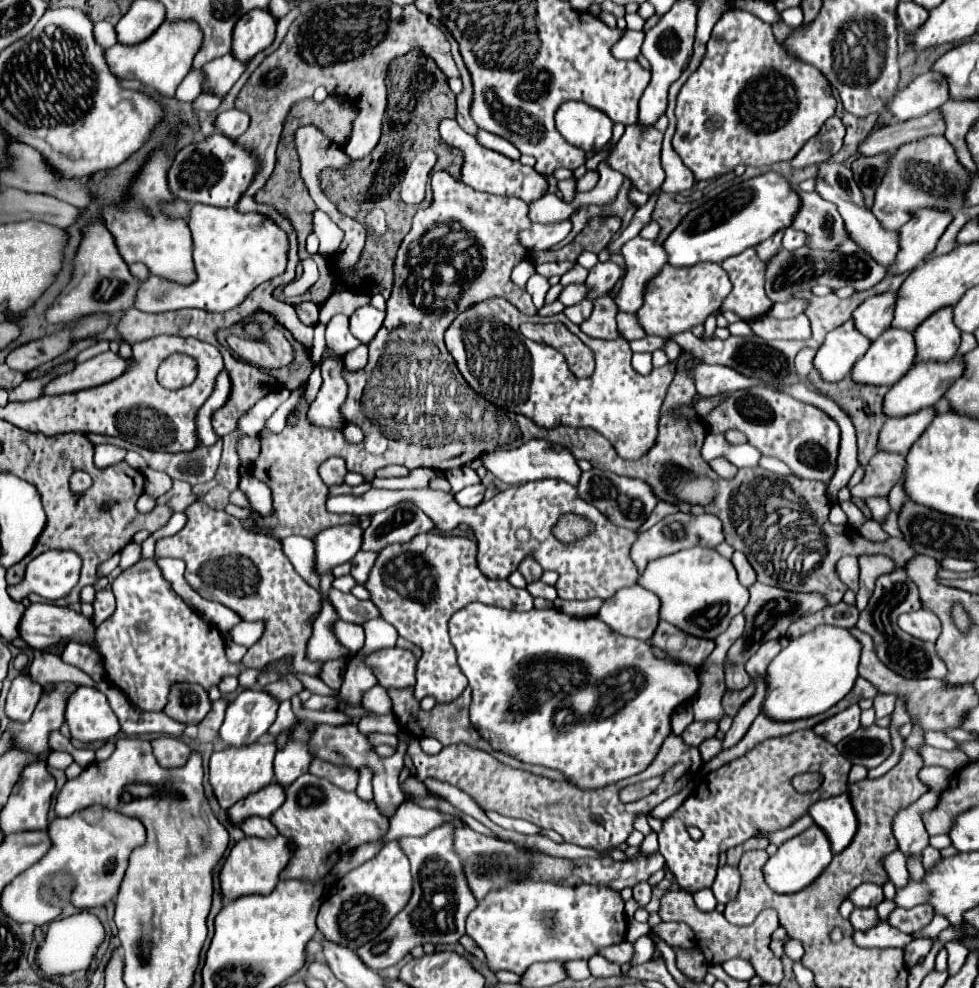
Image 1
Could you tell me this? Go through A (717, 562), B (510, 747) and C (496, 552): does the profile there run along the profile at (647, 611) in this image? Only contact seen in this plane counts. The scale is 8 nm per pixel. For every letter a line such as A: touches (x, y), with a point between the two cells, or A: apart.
A: touches (653, 594)
B: touches (620, 634)
C: touches (619, 590)

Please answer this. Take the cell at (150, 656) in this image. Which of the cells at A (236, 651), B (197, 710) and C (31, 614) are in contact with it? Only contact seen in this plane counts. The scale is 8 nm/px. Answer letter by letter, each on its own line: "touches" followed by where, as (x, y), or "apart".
A: touches (227, 658)
B: touches (182, 681)
C: touches (94, 635)

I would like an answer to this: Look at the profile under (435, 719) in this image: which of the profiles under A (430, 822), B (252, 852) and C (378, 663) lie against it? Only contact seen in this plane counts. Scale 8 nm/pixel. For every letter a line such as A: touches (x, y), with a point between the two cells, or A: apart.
A: apart
B: apart
C: touches (400, 689)

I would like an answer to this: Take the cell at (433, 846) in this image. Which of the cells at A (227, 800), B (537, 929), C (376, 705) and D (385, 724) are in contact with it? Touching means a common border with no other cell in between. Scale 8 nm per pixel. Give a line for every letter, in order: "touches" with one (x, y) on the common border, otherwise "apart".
A: apart
B: touches (467, 916)
C: apart
D: apart

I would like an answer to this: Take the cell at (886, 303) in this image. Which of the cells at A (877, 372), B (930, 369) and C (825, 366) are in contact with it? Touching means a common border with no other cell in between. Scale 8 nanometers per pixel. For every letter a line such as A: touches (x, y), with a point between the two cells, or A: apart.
A: touches (880, 334)
B: apart
C: touches (859, 331)

